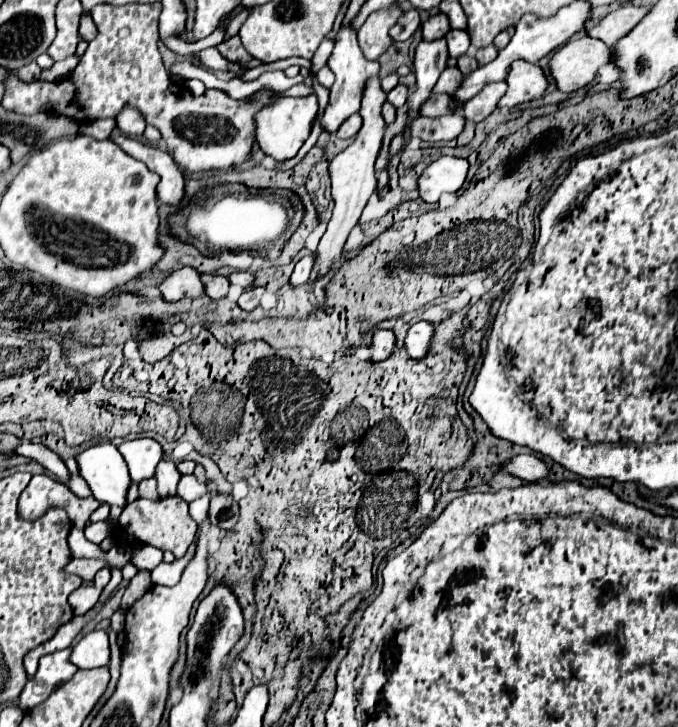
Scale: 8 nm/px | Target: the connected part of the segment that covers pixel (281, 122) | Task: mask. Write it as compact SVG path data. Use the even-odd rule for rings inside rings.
M314 95L304 99L284 97L272 101L268 107L262 107L254 115L254 123L256 123L256 143L260 145L264 155L270 155L274 161L286 161L296 157L296 153L310 135L310 123L316 117L316 111L318 111L318 99Z

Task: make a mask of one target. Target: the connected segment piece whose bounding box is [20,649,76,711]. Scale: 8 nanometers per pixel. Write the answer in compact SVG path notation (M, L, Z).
M64 649L64 651L44 655L40 659L36 675L28 679L28 683L22 691L24 697L20 693L20 709L22 711L30 711L32 707L40 705L50 695L50 691L54 691L56 685L72 679L72 675L76 673L76 667L72 667L68 663L68 655L70 655L70 649Z

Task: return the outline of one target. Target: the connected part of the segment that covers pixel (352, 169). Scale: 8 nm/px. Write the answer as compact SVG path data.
M370 77L362 89L362 107L358 111L362 117L362 127L360 127L358 135L354 137L354 141L342 153L338 153L328 165L328 173L330 173L330 181L332 181L334 213L332 213L332 219L328 221L328 229L326 229L326 233L318 245L318 251L316 251L318 275L328 273L328 269L332 267L332 261L338 255L342 255L342 247L346 243L348 233L352 231L352 227L358 225L362 209L366 207L370 195L376 189L374 161L378 157L378 151L382 145L382 135L384 135L384 119L382 119L384 101L386 101L386 93L380 87L380 77Z

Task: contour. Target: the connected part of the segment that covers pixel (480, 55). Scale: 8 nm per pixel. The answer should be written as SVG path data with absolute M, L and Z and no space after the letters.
M488 45L488 47L482 47L482 49L476 51L476 61L478 61L480 65L486 65L486 63L490 63L496 55L498 55L498 49L496 49L494 45Z

